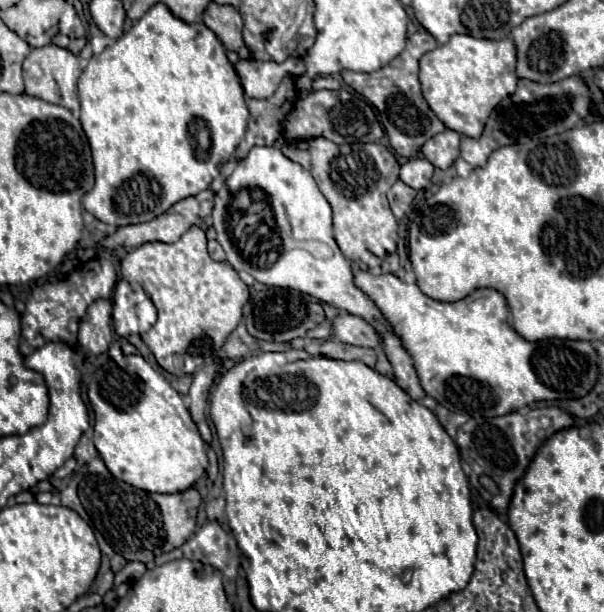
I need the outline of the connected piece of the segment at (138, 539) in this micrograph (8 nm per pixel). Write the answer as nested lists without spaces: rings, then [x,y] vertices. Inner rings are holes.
[[[99,457],[87,465],[87,475],[79,483],[79,499],[89,513],[93,527],[105,537],[115,553],[123,555],[127,561],[143,563],[149,563],[155,557],[181,547],[193,535],[195,515],[201,503],[201,495],[193,487],[181,493],[161,495],[127,485],[125,481],[115,479]]]

